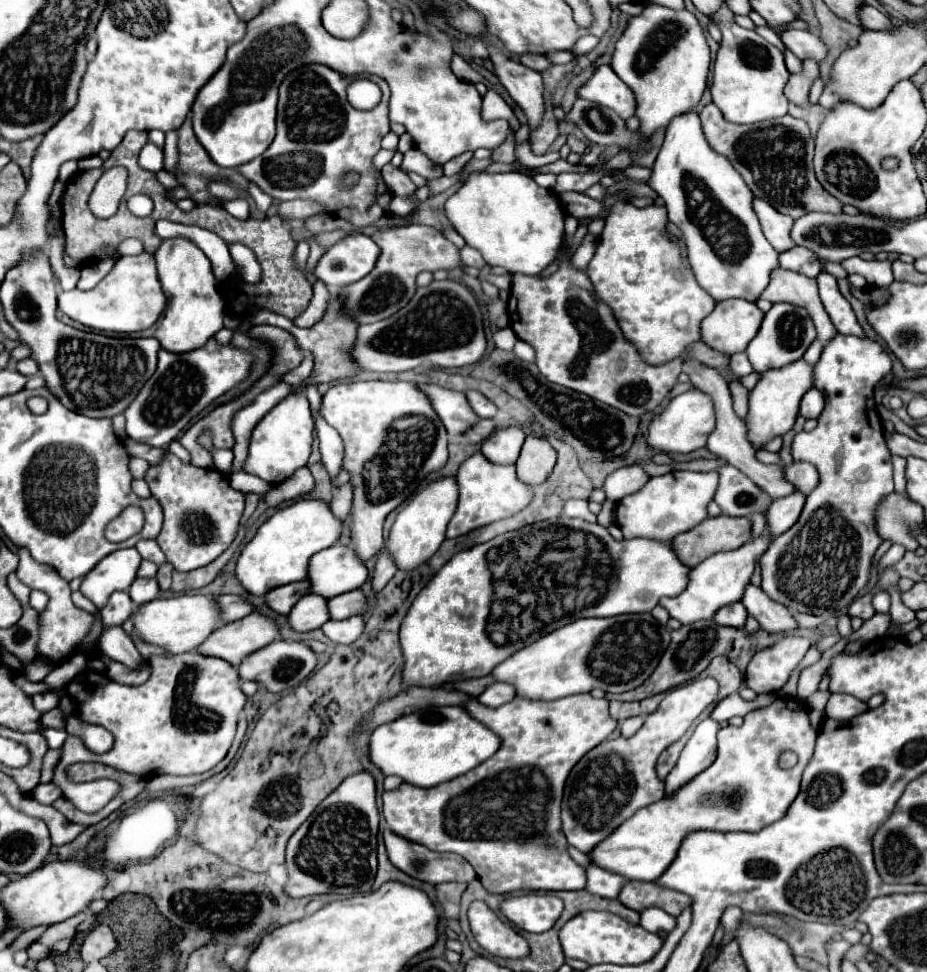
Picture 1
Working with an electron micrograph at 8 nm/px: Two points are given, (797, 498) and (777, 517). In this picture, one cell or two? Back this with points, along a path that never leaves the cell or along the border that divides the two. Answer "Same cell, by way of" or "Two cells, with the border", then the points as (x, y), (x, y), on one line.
Same cell, by way of (785, 506)

